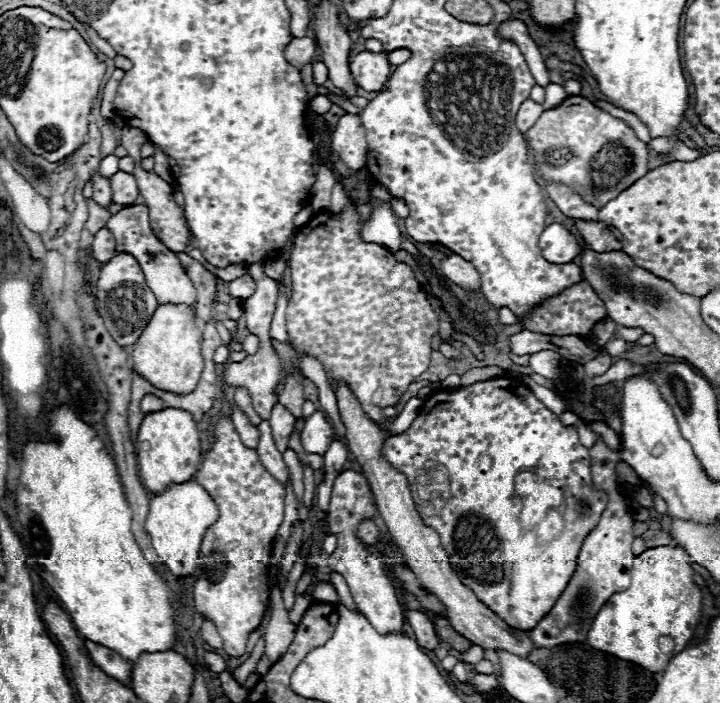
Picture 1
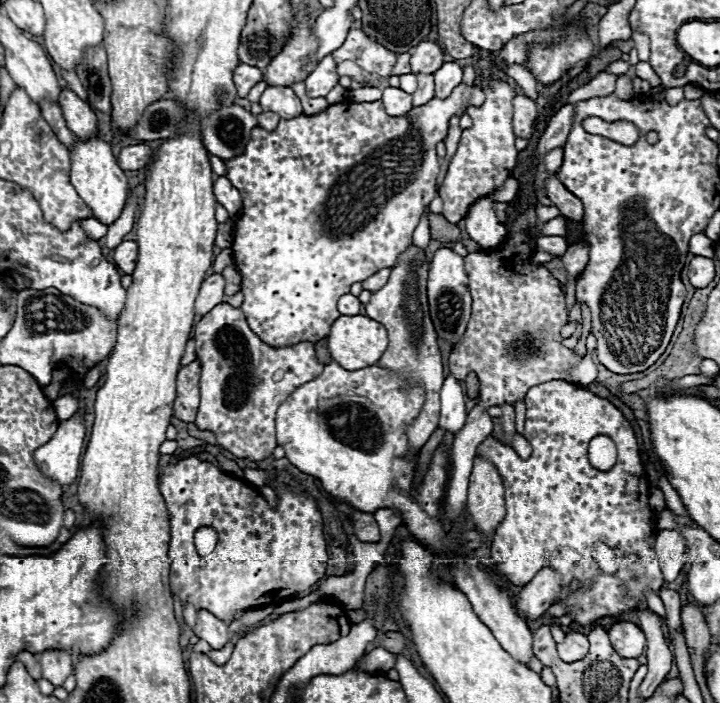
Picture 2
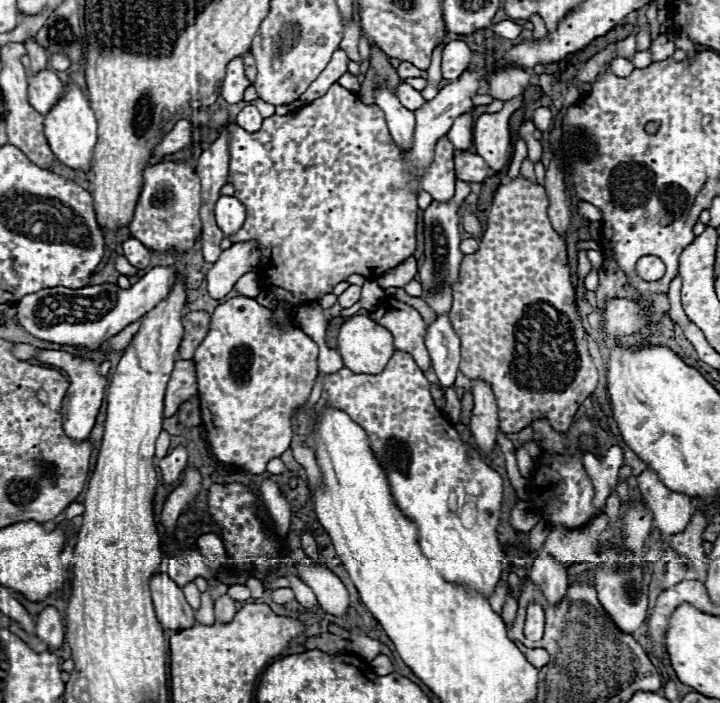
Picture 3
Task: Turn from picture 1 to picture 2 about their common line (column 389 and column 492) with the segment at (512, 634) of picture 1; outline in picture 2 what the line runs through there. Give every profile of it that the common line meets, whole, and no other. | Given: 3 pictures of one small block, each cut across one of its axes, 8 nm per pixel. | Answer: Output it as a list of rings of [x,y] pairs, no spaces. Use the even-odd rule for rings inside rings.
[[[484,456],[474,458],[468,488],[468,514],[484,536],[494,534],[504,518],[504,486],[498,470]]]

